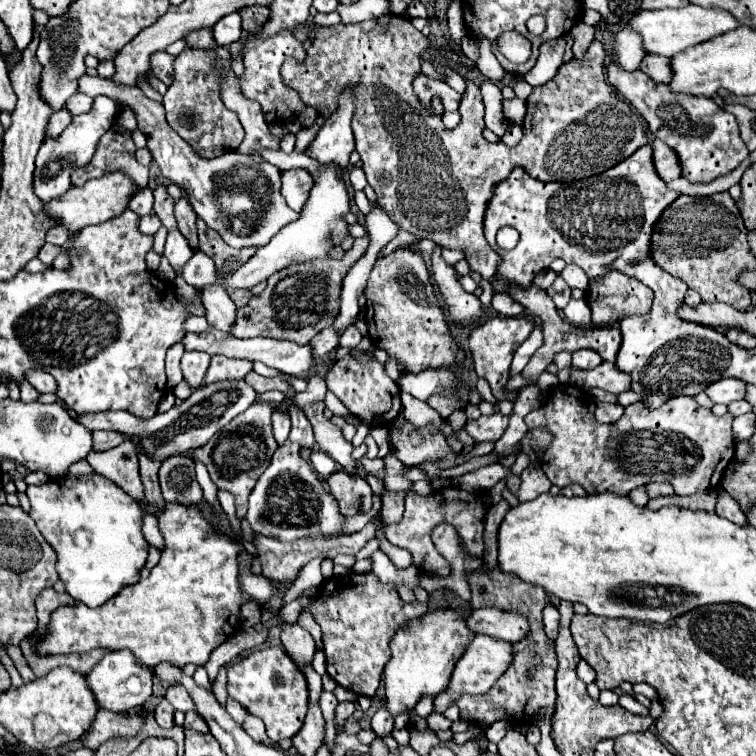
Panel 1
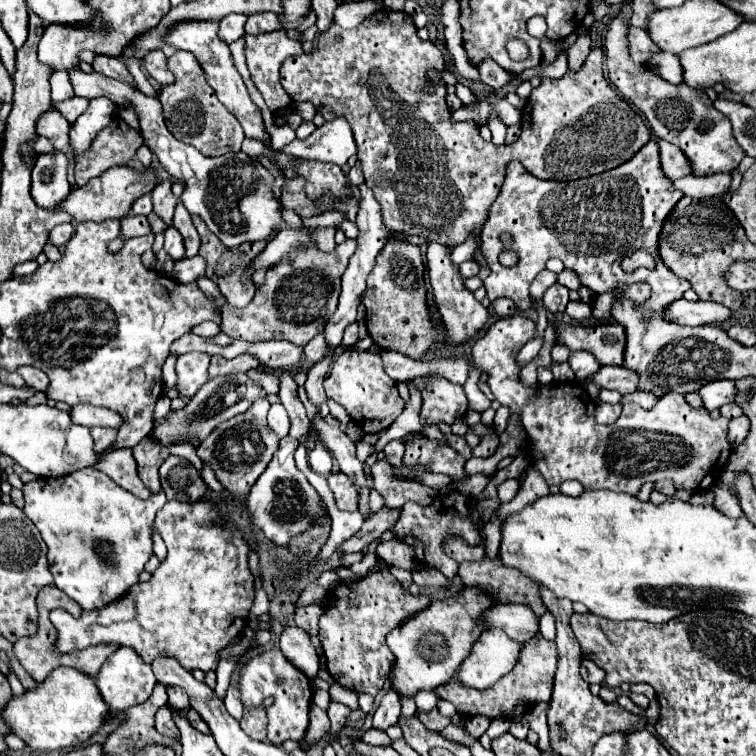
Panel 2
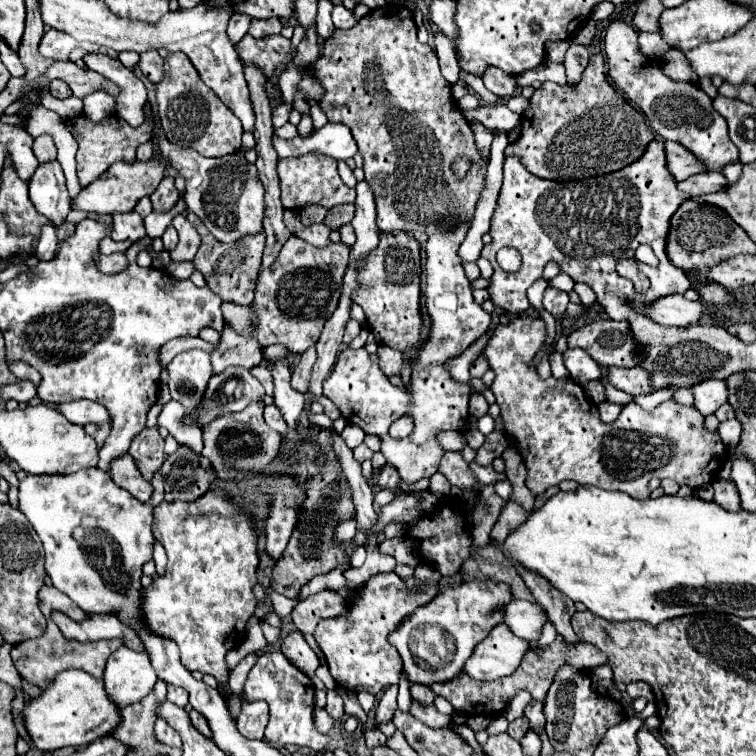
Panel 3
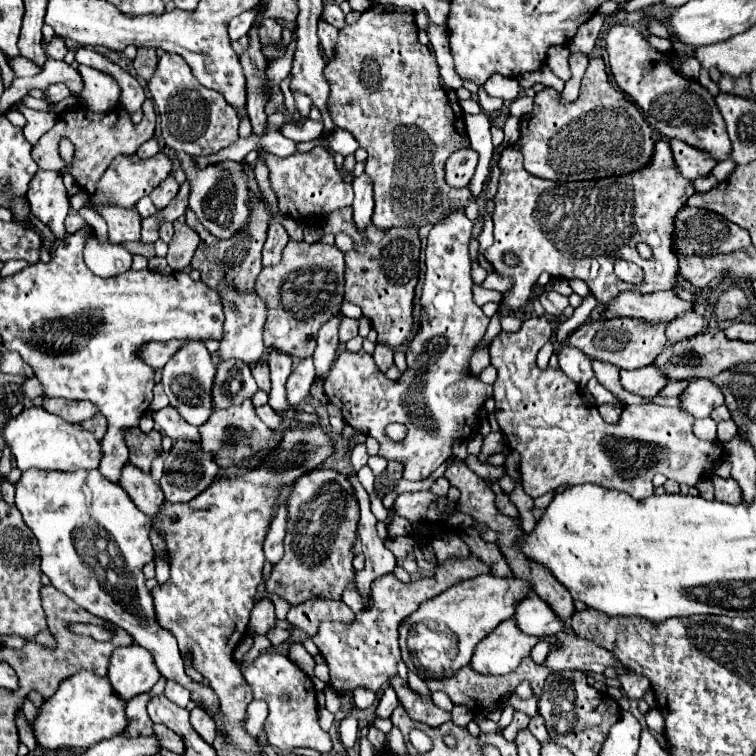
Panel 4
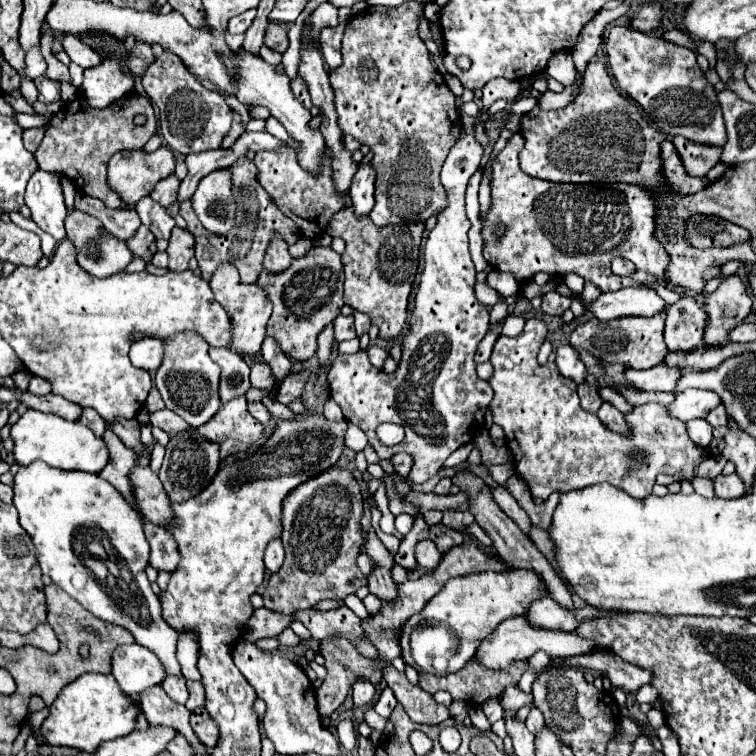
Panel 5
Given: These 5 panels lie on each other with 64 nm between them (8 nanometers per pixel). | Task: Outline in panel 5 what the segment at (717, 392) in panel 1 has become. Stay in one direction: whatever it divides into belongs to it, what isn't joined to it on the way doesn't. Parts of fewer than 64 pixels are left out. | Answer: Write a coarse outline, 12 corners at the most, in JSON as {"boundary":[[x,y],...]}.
{"boundary":[[712,390],[676,394],[668,414],[684,422],[706,418],[720,402]]}

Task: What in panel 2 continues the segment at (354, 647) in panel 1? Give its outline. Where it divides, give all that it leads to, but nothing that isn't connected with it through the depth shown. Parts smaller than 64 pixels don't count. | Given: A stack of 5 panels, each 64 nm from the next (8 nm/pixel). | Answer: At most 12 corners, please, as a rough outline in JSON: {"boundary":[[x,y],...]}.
{"boundary":[[390,572],[340,582],[320,618],[330,676],[376,696],[386,634],[428,608]]}

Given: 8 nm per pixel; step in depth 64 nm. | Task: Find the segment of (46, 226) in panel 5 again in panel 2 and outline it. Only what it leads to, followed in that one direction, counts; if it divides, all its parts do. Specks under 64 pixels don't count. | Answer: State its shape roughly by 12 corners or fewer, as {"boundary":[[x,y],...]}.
{"boundary":[[38,156],[32,198],[44,210],[60,210],[70,192],[66,156]]}

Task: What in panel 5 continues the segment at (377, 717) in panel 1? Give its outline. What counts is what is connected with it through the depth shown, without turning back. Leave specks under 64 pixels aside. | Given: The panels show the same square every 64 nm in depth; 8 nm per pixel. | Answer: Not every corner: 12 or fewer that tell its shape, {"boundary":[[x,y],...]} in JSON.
{"boundary":[[384,688],[374,704],[380,716],[388,718],[396,706],[394,692]]}

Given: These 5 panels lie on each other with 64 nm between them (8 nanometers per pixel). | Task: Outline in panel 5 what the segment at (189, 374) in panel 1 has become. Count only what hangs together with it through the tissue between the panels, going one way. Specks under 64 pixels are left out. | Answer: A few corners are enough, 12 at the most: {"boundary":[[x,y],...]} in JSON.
{"boundary":[[196,332],[164,342],[154,376],[192,428],[220,408],[220,368]]}

